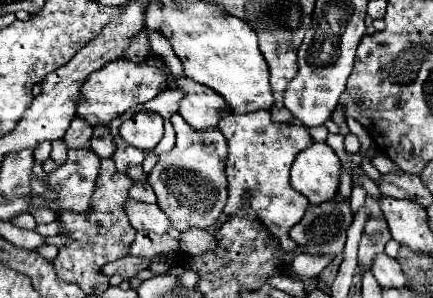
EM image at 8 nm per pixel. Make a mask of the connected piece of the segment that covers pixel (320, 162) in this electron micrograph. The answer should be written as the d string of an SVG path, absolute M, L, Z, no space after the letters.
M314 143L304 149L292 163L290 183L312 205L334 199L340 183L342 163L326 143Z

